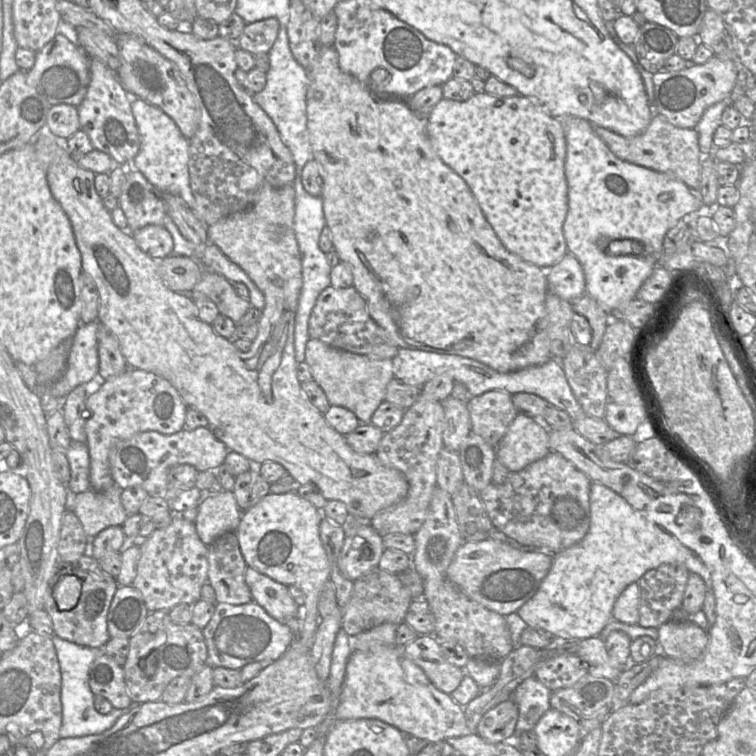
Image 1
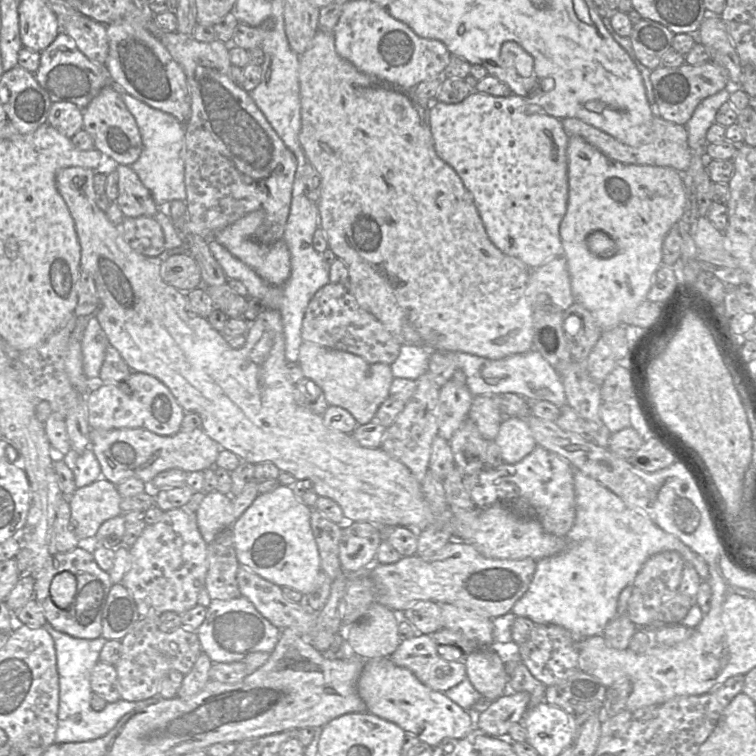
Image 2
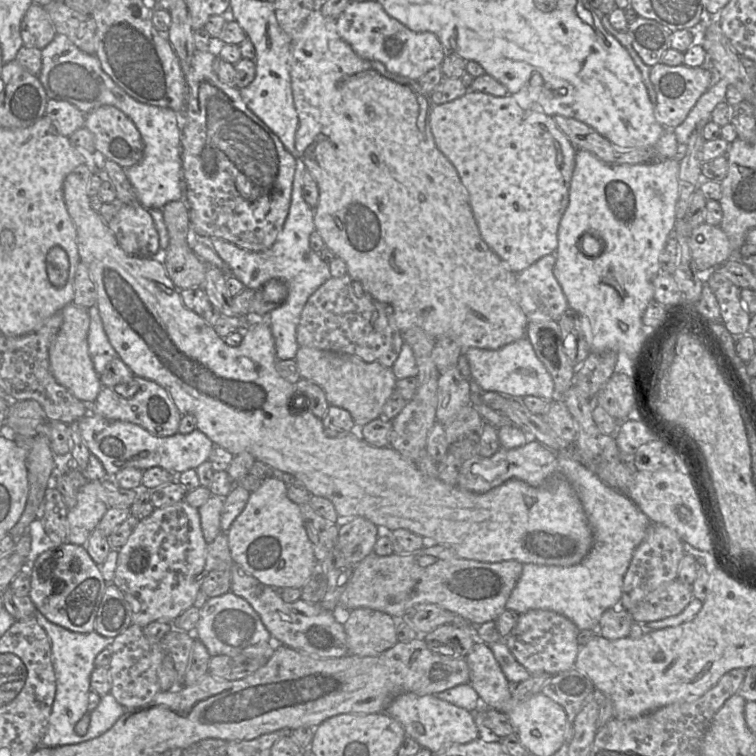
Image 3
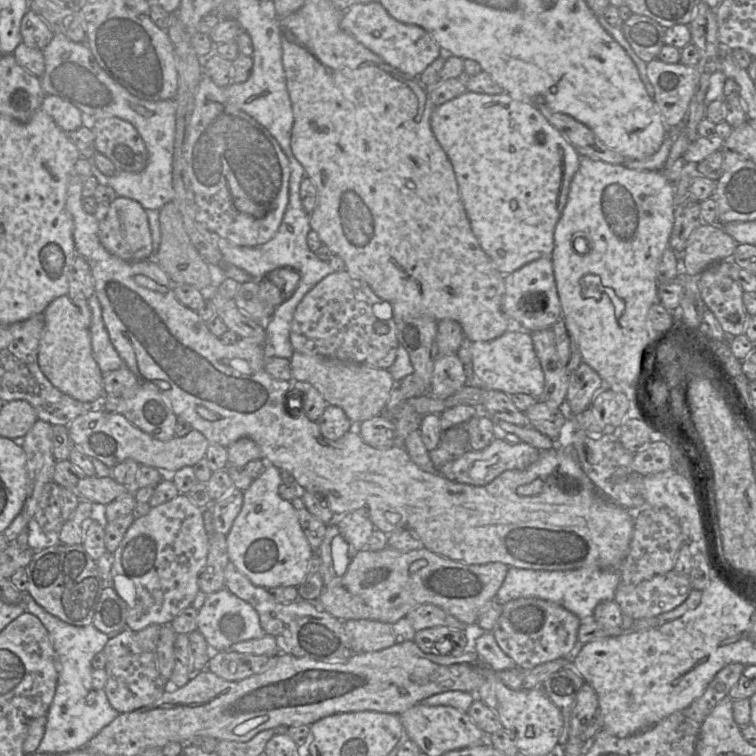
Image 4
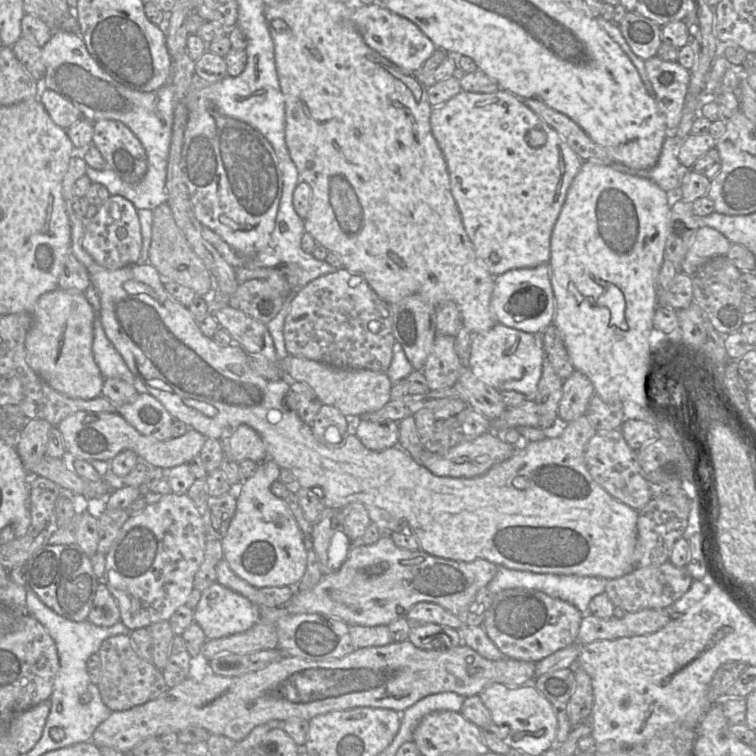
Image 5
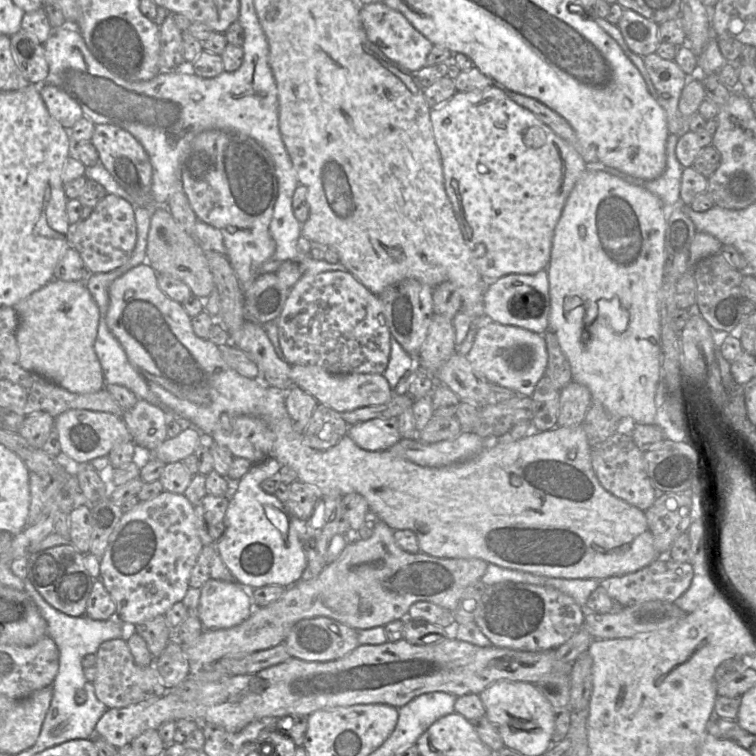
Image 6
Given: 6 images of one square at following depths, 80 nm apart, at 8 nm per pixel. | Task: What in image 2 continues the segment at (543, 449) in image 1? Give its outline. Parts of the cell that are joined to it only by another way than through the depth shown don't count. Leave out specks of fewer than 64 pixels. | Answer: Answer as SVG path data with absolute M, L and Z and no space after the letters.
M520 417L505 418L495 438L506 464L516 464L529 455L537 443L526 421Z

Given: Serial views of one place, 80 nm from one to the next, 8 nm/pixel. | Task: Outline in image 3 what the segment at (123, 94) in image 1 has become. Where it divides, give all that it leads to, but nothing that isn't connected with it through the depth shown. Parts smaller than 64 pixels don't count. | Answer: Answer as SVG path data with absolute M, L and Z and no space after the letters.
M104 105L85 114L84 126L93 134L96 150L124 169L143 158L144 142L140 132L116 107Z

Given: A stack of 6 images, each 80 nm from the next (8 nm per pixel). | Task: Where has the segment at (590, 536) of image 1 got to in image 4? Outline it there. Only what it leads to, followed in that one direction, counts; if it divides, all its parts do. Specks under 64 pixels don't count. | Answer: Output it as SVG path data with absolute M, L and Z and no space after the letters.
M509 567L495 599L502 606L518 598L538 598L550 601L572 612L582 621L594 618L594 609L600 602L614 600L619 585L619 570L581 568L566 571L541 571Z

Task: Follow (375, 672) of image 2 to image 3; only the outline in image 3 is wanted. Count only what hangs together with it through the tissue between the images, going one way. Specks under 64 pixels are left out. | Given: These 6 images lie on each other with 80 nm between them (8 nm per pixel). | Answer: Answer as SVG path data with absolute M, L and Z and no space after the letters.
M414 693L399 695L386 709L386 713L401 724L407 736L433 754L451 744L470 743L478 739L483 731L476 723L472 712L442 700L437 695L419 696Z

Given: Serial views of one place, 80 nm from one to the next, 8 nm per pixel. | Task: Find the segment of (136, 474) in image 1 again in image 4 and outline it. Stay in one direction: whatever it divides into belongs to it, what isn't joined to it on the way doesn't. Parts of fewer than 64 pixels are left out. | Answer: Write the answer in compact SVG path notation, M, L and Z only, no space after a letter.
M96 407L86 414L75 418L68 426L71 445L76 445L86 455L97 458L110 468L132 459L140 465L159 469L164 476L169 476L186 466L193 466L205 454L210 444L206 437L192 429L183 437L174 436L168 440L158 440L130 423L123 415Z

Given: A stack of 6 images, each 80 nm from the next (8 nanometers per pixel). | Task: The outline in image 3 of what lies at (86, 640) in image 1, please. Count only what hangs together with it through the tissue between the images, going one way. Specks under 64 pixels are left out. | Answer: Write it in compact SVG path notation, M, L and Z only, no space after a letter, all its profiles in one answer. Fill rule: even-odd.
M63 543L40 554L29 567L31 571L29 597L47 620L73 632L95 631L95 621L108 583L85 546ZM57 582L65 584L60 592L55 590Z

